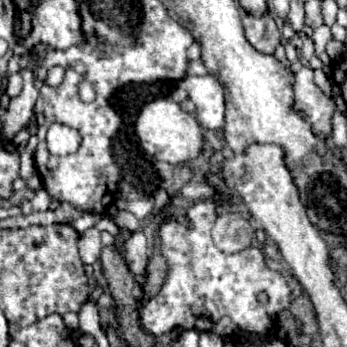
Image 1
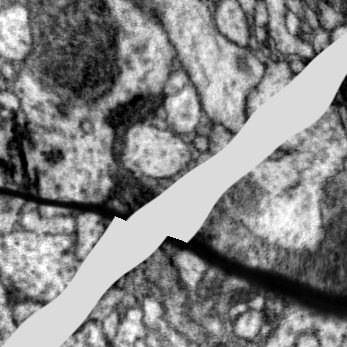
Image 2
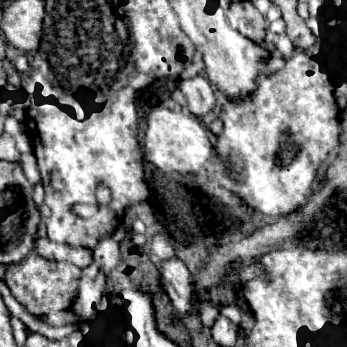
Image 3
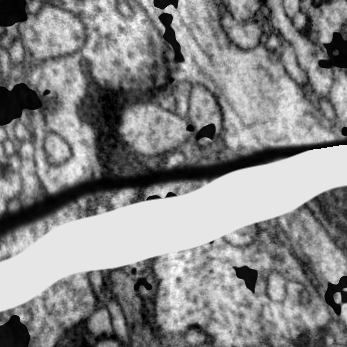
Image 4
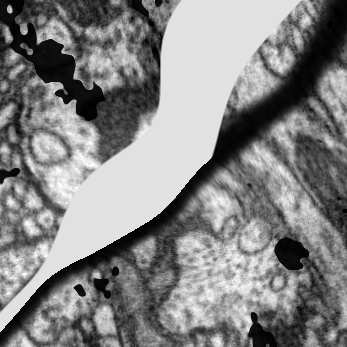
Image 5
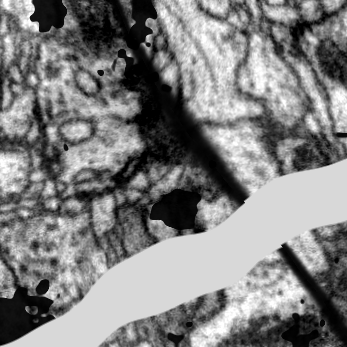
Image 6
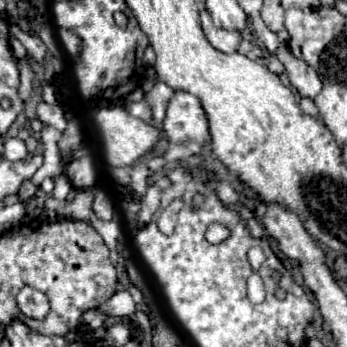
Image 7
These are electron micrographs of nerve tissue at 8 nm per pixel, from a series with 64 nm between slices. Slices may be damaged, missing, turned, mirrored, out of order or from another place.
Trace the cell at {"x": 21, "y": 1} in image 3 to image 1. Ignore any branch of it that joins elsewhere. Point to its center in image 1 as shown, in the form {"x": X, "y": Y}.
{"x": 55, "y": 22}

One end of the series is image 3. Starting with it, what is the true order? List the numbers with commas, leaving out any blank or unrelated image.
3, 2, 6, 1, 5, 4, 7

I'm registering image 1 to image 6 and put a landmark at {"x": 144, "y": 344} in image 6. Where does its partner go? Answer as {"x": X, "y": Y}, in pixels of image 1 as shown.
{"x": 105, "y": 318}

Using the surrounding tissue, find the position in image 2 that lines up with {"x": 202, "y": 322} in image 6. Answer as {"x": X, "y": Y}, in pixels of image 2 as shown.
{"x": 196, "y": 292}

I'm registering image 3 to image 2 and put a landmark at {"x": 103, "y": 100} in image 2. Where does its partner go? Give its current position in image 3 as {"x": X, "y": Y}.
{"x": 117, "y": 85}

